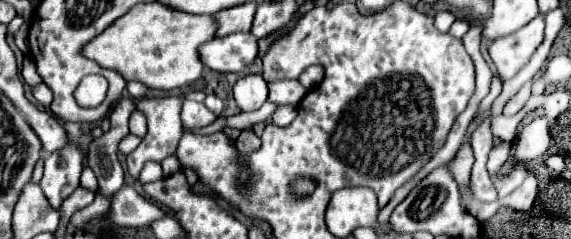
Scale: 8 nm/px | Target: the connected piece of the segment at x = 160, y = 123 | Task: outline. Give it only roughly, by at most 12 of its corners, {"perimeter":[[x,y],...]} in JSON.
{"perimeter":[[140,98],[148,134],[126,157],[136,179],[148,160],[170,156],[184,130],[182,98]]}

